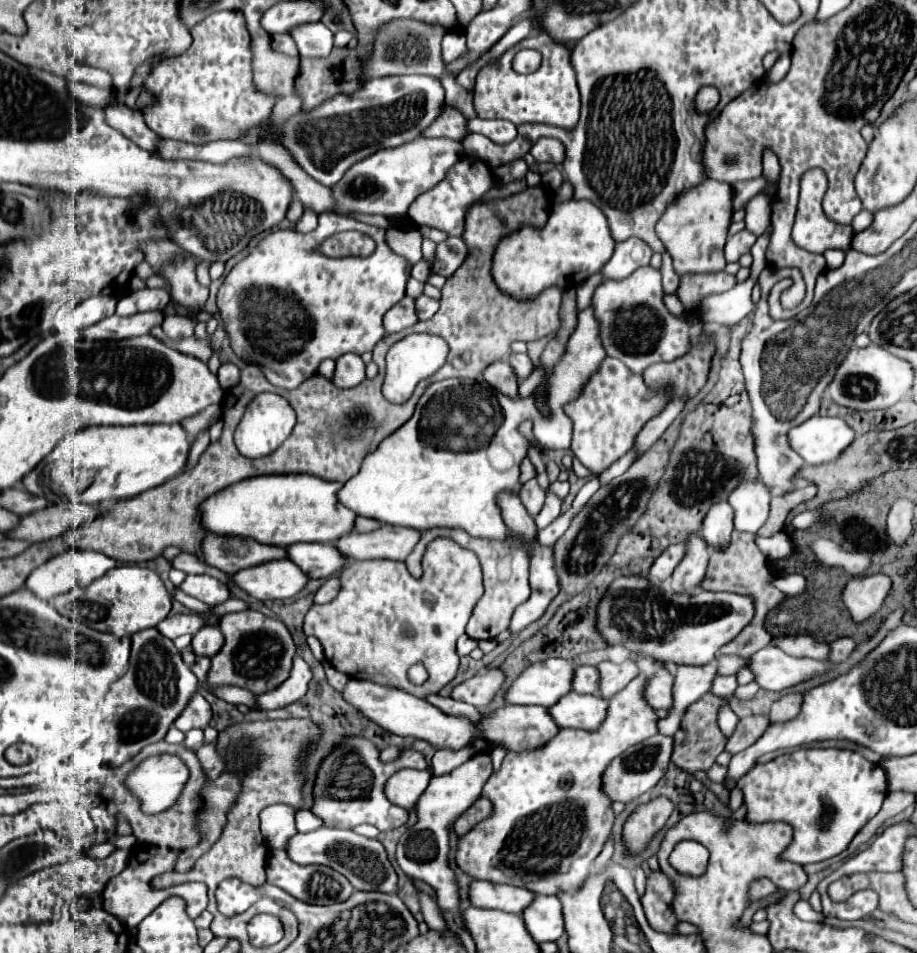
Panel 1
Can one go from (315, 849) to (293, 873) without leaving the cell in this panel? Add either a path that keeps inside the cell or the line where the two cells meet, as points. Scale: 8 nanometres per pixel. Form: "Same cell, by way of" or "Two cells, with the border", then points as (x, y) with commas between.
Two cells, with the border (284, 848), (287, 858), (290, 858), (291, 862), (299, 863), (300, 865), (318, 864), (319, 866), (331, 867), (344, 875), (356, 891)

